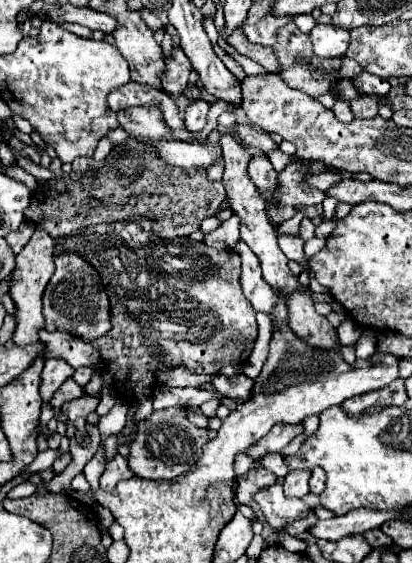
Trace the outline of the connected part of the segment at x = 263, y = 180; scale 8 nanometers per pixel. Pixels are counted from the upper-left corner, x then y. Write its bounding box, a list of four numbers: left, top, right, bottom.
[249,155,279,193]

